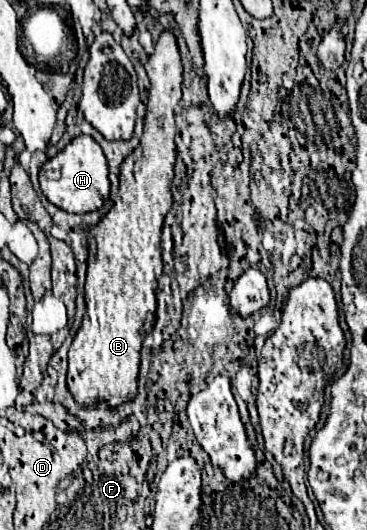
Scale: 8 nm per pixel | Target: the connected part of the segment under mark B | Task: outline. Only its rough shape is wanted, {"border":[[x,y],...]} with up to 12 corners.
{"border":[[176,37],[144,65],[144,135],[90,229],[68,389],[136,395],[172,207]]}

